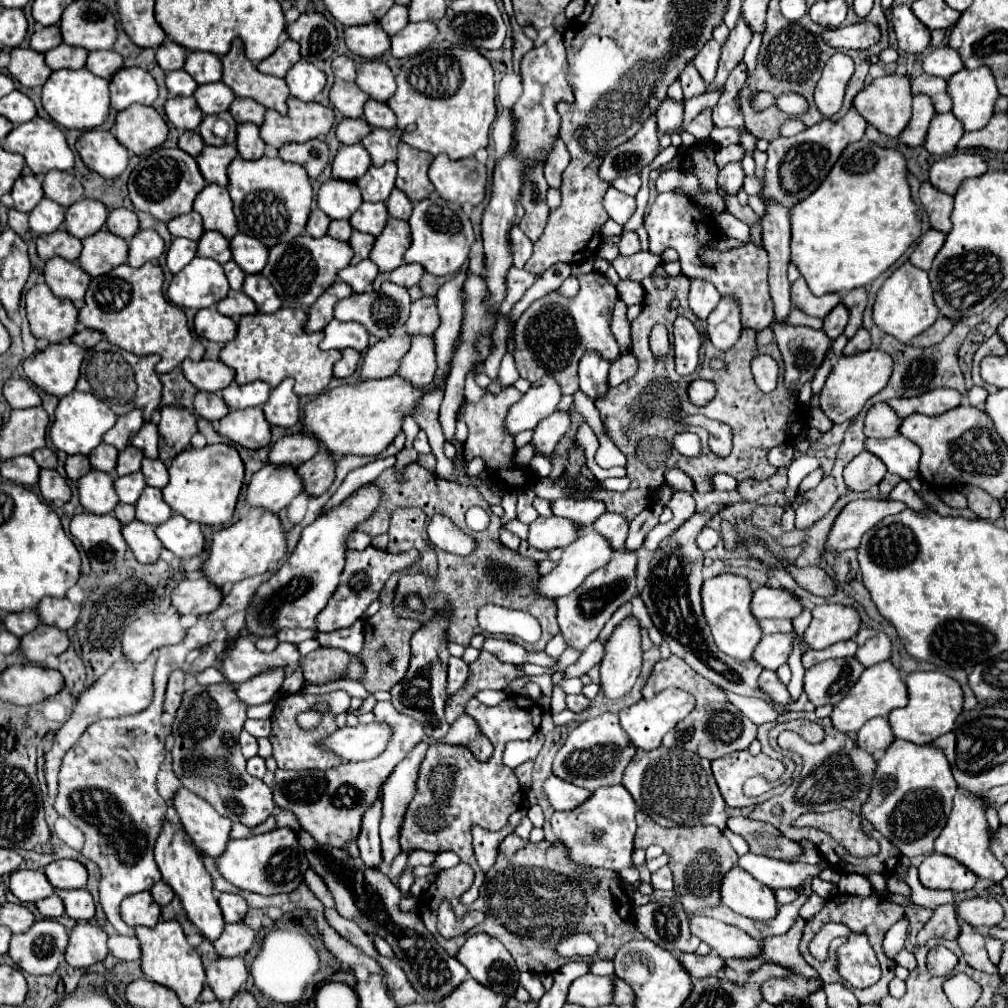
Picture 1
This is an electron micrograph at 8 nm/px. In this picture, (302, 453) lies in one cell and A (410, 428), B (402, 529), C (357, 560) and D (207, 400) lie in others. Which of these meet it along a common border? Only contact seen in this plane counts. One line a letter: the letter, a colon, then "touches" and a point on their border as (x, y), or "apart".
A: apart
B: apart
C: apart
D: apart

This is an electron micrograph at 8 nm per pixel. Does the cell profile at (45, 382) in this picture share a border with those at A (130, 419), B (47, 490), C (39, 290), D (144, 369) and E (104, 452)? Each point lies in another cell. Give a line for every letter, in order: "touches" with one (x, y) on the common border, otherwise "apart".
A: apart
B: apart
C: touches (59, 341)
D: touches (80, 369)
E: apart

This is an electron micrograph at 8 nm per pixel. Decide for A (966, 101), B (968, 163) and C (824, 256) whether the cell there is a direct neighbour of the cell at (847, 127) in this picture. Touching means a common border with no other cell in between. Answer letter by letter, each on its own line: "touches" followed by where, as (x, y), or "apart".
A: apart
B: apart
C: touches (827, 174)

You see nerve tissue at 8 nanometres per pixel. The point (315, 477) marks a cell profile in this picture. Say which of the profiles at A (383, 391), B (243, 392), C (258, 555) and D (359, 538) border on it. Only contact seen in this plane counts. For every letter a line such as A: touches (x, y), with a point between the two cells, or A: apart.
A: touches (329, 452)
B: apart
C: apart
D: apart

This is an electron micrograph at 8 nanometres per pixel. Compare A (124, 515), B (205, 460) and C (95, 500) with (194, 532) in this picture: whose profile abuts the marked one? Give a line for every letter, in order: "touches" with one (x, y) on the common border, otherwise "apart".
A: apart
B: touches (187, 518)
C: apart

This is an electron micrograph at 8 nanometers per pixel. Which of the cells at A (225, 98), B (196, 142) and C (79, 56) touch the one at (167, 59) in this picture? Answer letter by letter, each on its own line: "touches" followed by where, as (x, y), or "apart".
A: apart
B: apart
C: apart

